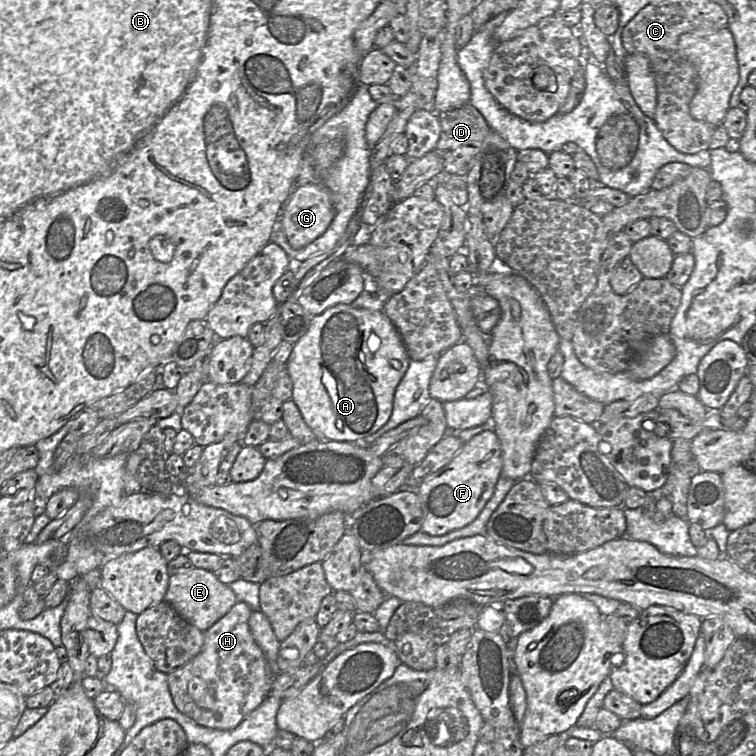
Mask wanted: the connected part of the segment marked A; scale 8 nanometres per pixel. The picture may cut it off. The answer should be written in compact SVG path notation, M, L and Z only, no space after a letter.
M338 304L312 317L307 332L293 345L285 370L293 385L291 400L319 440L353 442L377 432L387 423L393 410L395 390L409 363L404 342L383 311Z

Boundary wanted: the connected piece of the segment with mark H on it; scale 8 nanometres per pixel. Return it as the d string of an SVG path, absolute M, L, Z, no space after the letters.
M237 601L204 632L201 651L187 664L166 675L175 707L198 725L233 729L270 694L273 674L250 632L248 620L251 613L246 603Z

